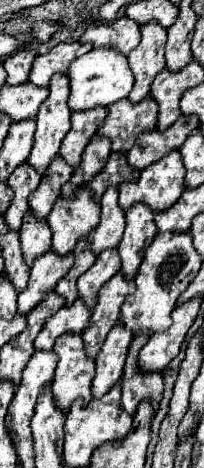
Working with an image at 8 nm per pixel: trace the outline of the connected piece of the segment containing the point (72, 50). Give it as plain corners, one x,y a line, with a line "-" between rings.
70,42
70,44
58,44
52,50
48,50
42,56
36,56
34,64
32,64
32,72
30,72
30,82
36,86
48,86
50,78
56,72
68,74
68,66
72,60
76,60
78,56
90,52
92,46
90,44
82,44
82,42

